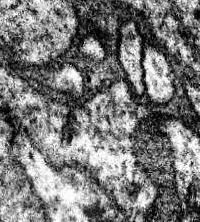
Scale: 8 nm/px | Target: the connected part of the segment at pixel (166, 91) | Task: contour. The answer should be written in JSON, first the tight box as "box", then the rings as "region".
{"box":[143,43,175,105],"region":[[[145,43],[143,49],[143,69],[145,69],[145,87],[147,97],[153,105],[165,105],[175,93],[173,77],[171,77],[171,65],[165,57],[165,53],[151,43]]]}

